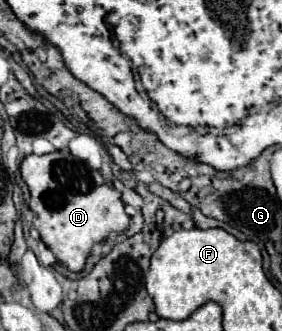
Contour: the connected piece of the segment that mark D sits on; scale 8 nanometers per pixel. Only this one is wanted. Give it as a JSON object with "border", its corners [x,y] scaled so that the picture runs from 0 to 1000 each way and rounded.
{"border":[[[191,456],[142,474],[99,468],[85,474],[71,517],[106,571],[99,625],[121,644],[113,680],[135,692],[149,728],[184,752],[206,795],[248,819],[277,825],[298,813],[333,734],[383,722],[390,704],[433,704],[461,680],[426,577],[383,559],[340,511],[234,456]]]}

